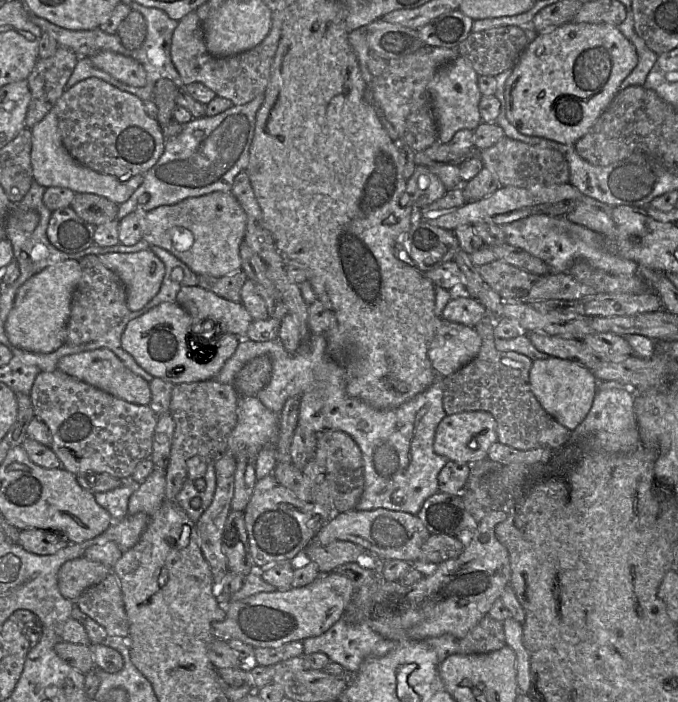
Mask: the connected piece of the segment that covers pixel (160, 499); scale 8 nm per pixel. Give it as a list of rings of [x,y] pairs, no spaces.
[[[155,466],[148,477],[132,493],[127,515],[153,514],[165,501],[165,473]]]

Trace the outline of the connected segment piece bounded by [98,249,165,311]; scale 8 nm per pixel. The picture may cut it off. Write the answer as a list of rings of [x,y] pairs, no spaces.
[[[150,250],[98,255],[100,261],[123,282],[130,311],[144,308],[158,293],[164,274],[163,262]]]

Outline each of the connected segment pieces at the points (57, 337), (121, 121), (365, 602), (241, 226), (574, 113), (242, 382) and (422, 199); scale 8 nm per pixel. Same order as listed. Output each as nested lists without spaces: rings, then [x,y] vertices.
[[[78,260],[56,262],[23,283],[16,292],[13,306],[7,315],[4,330],[12,345],[23,350],[50,353],[66,341],[67,323],[72,293],[81,278]]]
[[[89,77],[67,88],[56,102],[58,126],[63,145],[79,163],[99,173],[120,179],[144,175],[159,160],[166,137],[156,121],[147,115],[143,101],[97,77]]]
[[[489,510],[486,513],[484,513],[479,518],[479,523],[476,526],[474,532],[471,533],[471,538],[468,538],[464,551],[458,557],[443,561],[437,565],[421,564],[420,568],[424,572],[424,577],[408,586],[402,586],[398,584],[397,581],[387,581],[383,579],[383,577],[380,574],[380,566],[377,570],[375,570],[374,567],[372,567],[370,563],[366,561],[366,554],[363,559],[358,559],[357,563],[349,562],[343,564],[334,569],[334,572],[343,575],[352,582],[354,587],[353,602],[362,611],[363,619],[366,621],[368,626],[383,638],[395,642],[400,642],[408,639],[425,640],[427,638],[437,637],[443,634],[450,634],[457,638],[458,640],[460,640],[463,637],[465,637],[488,614],[489,610],[491,609],[492,605],[496,600],[501,600],[501,596],[505,588],[508,585],[510,585],[511,566],[509,552],[507,548],[498,540],[495,533],[496,526],[504,522],[507,519],[507,517],[508,517],[507,510]]]
[[[217,191],[158,206],[144,215],[142,240],[173,254],[197,275],[221,277],[241,270],[240,244],[246,231],[246,214],[231,192]]]
[[[571,21],[539,32],[505,81],[506,118],[525,135],[574,145],[608,107],[637,62],[635,47],[611,24]]]
[[[267,355],[258,356],[247,362],[235,376],[232,386],[239,396],[257,396],[269,382],[272,362]]]
[[[416,165],[413,175],[407,180],[403,195],[405,204],[418,210],[444,196],[446,191],[440,178],[430,172],[428,167]]]

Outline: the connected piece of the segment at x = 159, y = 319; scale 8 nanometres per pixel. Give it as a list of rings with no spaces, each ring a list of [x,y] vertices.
[[[163,302],[129,321],[121,336],[122,348],[140,367],[153,377],[173,385],[215,378],[224,363],[235,352],[238,343],[239,338],[231,333],[206,337],[202,340],[195,339],[195,334],[191,331],[189,313],[172,302]]]

